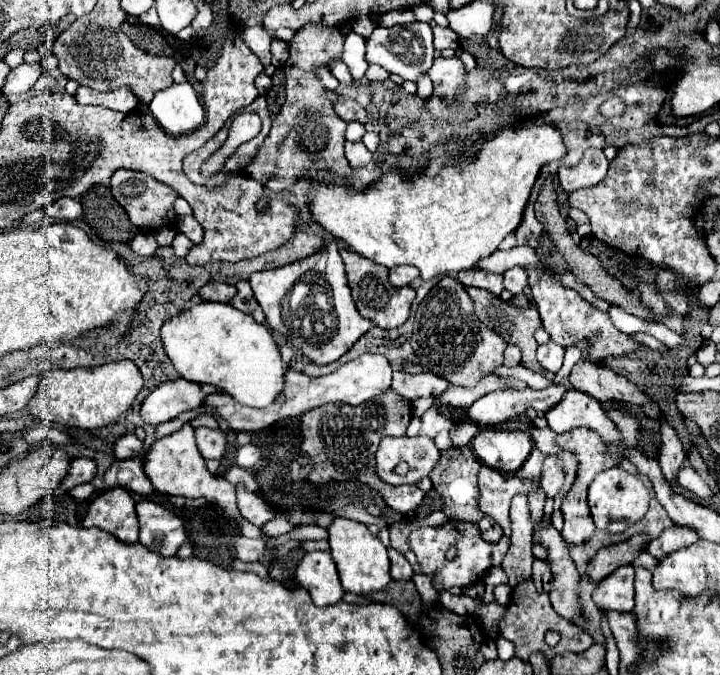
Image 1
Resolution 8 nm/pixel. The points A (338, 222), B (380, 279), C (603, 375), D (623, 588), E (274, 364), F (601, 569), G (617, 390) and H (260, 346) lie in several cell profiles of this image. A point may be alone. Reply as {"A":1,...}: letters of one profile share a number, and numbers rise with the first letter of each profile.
{"A":1,"B":2,"C":3,"D":4,"E":5,"F":6,"G":3,"H":5}

